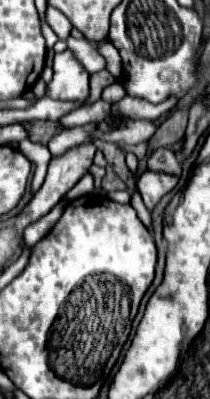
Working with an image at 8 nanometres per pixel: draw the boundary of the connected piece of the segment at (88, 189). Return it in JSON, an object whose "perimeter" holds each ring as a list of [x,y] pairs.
{"perimeter":[[[87,174],[65,194],[65,198],[67,200],[75,200],[77,196],[85,196],[85,194],[91,194],[91,192],[93,192],[93,176]]]}

